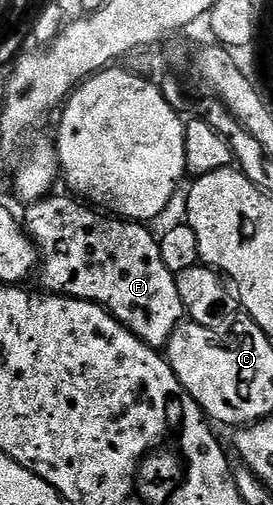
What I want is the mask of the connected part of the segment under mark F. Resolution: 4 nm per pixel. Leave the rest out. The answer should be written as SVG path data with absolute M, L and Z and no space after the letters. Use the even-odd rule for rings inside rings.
M48 195L40 201L30 204L23 213L23 225L30 237L33 239L34 245L39 250L39 277L41 273L42 290L48 291L53 295L64 295L74 297L80 301L93 301L96 305L101 305L106 309L113 318L116 319L123 327L127 327L144 345L150 345L152 349L158 351L164 350L172 339L177 326L182 324L185 317L185 308L179 299L179 287L177 286L177 278L174 273L167 267L167 263L163 263L163 255L161 254L161 242L156 236L152 237L148 233L144 224L136 221L127 221L118 219L113 215L106 215L104 212L98 211L96 208L90 207L88 204L82 203L76 196L64 195L65 197L55 197L56 195Z

